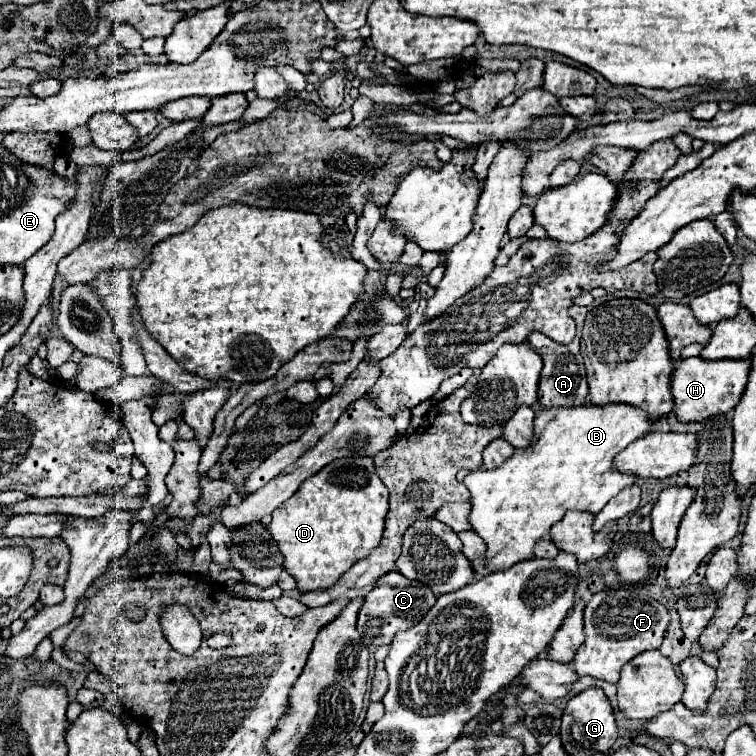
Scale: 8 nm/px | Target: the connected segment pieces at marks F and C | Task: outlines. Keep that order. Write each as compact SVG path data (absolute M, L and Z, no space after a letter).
M616 590L596 592L584 608L586 640L574 656L576 672L580 676L602 678L606 682L616 684L624 664L628 664L634 656L646 650L660 648L668 622L670 622L668 610L656 600L652 602L642 602L638 598L620 600Z
M388 572L382 576L376 584L376 588L364 598L364 604L358 612L358 632L362 636L362 642L366 646L382 646L382 644L392 644L394 636L402 630L408 630L416 626L426 612L434 606L436 598L432 590L428 590L424 584L418 580L408 580L400 576L400 572Z

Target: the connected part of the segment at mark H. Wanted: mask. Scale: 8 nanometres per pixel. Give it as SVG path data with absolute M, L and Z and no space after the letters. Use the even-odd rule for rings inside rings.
M684 358L674 362L672 370L672 400L674 400L674 414L680 422L702 422L702 418L710 418L716 414L730 412L738 400L742 398L742 392L746 388L750 372L750 358L746 360L716 360L706 362L700 358Z

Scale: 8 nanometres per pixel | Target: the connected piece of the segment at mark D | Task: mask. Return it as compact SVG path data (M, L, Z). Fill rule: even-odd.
M340 458L324 466L308 480L304 480L300 488L294 492L294 496L290 496L284 504L280 504L272 512L268 532L272 540L276 540L278 550L284 556L282 568L296 580L298 590L304 594L316 588L332 586L358 560L366 558L380 544L386 512L388 512L388 490L376 476L372 458Z

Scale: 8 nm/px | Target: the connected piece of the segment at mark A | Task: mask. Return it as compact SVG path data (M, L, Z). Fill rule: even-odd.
M572 306L572 318L576 322L576 338L568 346L560 346L554 340L548 340L546 336L540 336L540 332L532 332L528 338L528 344L542 356L544 368L540 376L540 390L538 390L538 404L542 408L552 408L552 406L584 406L588 404L588 384L586 384L586 370L580 354L580 332L584 318L588 314L588 308L584 306Z

